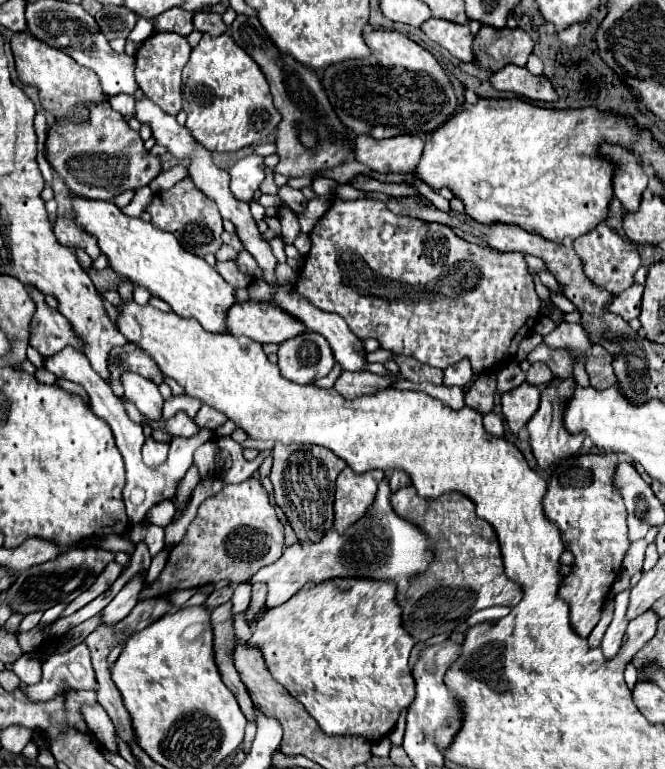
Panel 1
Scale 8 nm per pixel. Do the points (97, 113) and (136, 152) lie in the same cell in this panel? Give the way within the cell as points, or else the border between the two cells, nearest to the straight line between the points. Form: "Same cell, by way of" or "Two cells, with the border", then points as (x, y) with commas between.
Same cell, by way of (93, 130), (97, 149), (120, 150)

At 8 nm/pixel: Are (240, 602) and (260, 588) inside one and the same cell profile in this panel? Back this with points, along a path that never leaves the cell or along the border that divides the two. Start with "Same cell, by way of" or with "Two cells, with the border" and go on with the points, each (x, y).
Two cells, with the border (247, 613), (252, 601), (252, 584)

